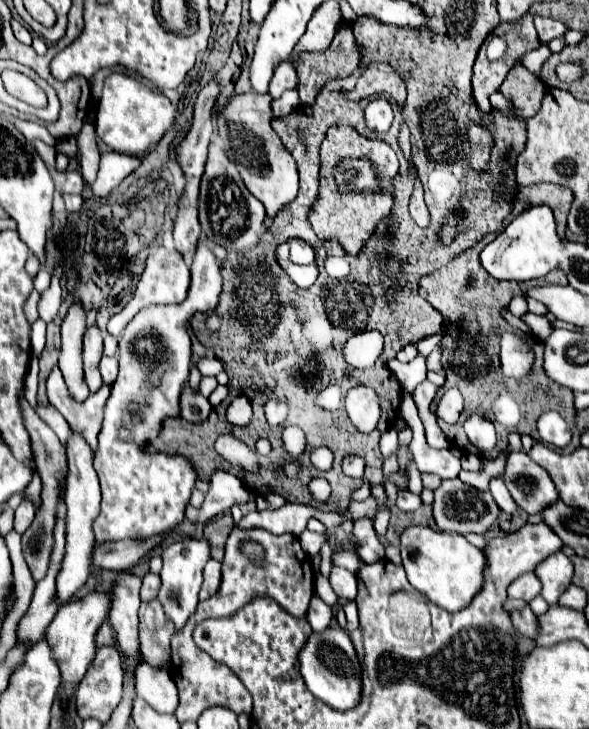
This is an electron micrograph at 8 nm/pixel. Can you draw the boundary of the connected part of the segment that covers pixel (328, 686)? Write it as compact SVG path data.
M329 627L323 633L313 633L307 641L307 645L303 647L303 651L299 653L299 661L301 661L301 675L305 679L307 689L321 699L325 705L337 709L337 711L349 711L355 709L361 699L363 699L363 683L361 683L361 663L357 659L355 647L347 635L347 631L343 629L333 629Z

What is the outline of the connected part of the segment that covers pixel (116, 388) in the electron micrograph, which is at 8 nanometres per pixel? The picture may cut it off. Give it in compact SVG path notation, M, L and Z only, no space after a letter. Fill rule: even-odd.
M199 243L197 253L193 255L191 263L191 287L187 293L187 299L181 305L153 305L155 309L155 321L151 321L151 327L159 327L161 333L161 345L165 347L161 363L153 365L147 363L147 385L151 393L141 393L141 357L133 353L131 347L119 347L119 375L117 381L111 387L111 397L105 405L105 419L103 429L99 433L99 453L95 453L95 471L99 475L101 483L101 513L95 519L95 537L97 543L109 543L119 539L143 539L155 533L161 533L163 529L181 523L183 521L183 509L191 497L191 491L195 489L197 471L193 463L183 455L167 455L167 453L149 453L145 451L145 445L151 441L151 437L157 437L163 421L169 417L179 417L179 401L183 395L183 389L189 381L189 367L191 367L191 337L187 333L187 323L195 313L209 313L217 307L221 293L221 273L219 263L213 257L209 249Z

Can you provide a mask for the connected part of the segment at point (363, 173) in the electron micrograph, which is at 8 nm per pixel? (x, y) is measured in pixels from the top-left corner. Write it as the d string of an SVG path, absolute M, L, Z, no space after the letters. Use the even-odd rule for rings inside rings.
M345 159L341 165L334 171L337 185L343 185L341 174L344 169L356 169L356 177L353 180L353 191L379 191L381 189L381 180L375 177L375 169L367 159Z

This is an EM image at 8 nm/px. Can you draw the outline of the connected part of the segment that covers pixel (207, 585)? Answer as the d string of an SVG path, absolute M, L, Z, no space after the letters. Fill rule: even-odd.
M211 559L205 565L203 575L205 575L205 581L203 581L203 587L201 587L201 593L199 593L201 601L213 597L219 591L219 585L221 585L221 563L215 561L215 559Z

